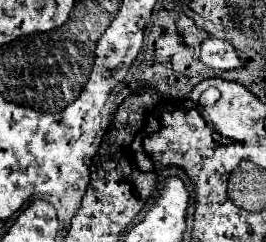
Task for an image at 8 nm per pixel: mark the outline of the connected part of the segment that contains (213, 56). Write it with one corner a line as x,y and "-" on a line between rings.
210,38
202,44
202,54
200,60
212,68
220,70
234,70
234,68
244,68
246,60
242,60
236,52
236,48
228,40
218,40

